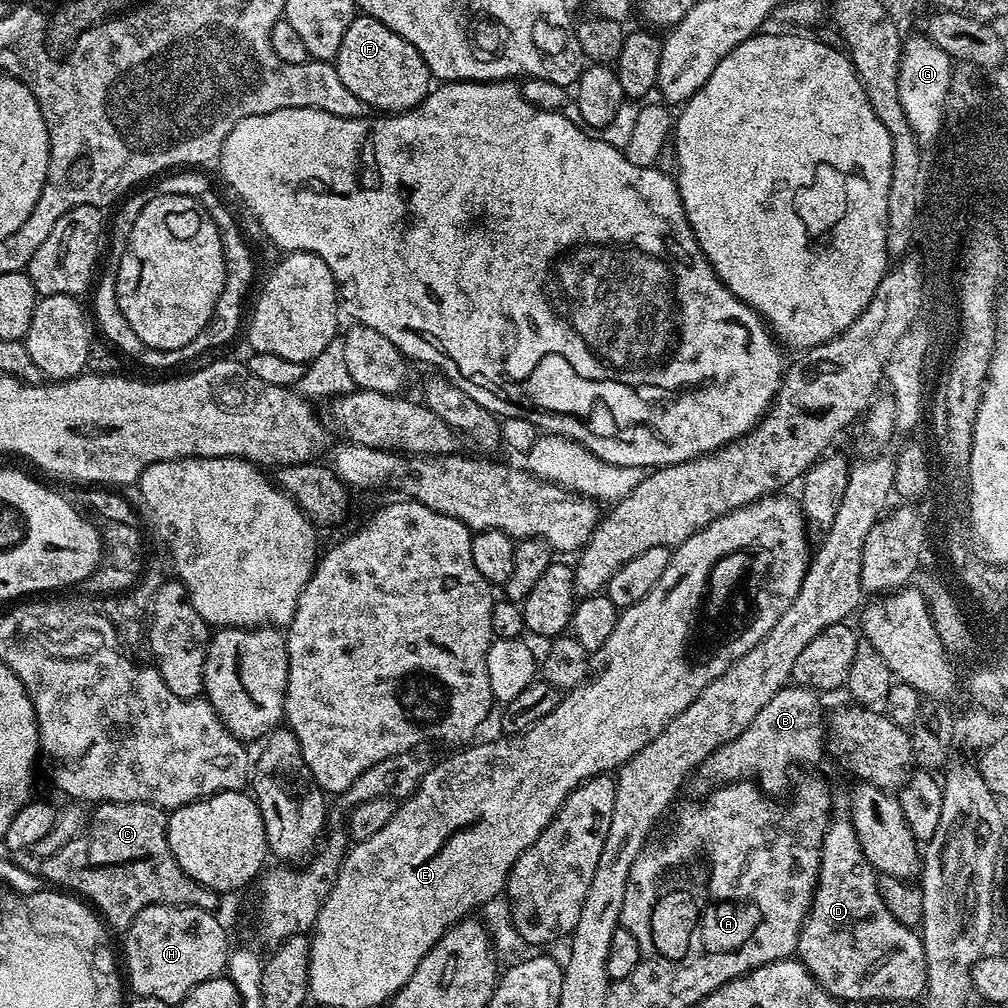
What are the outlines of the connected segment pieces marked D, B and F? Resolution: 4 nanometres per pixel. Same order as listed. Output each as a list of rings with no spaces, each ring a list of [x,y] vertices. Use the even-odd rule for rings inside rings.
[[[836,818],[828,825],[820,855],[820,878],[816,882],[816,892],[812,895],[812,907],[800,931],[795,955],[806,966],[808,973],[827,992],[833,994],[865,992],[865,997],[874,1000],[905,1002],[919,1001],[925,995],[928,971],[924,941],[919,931],[902,926],[902,922],[898,922],[898,918],[886,910],[886,902],[882,902],[880,893],[878,873],[861,850],[851,819]]]
[[[785,686],[758,710],[758,718],[738,734],[736,740],[722,745],[718,750],[711,752],[698,769],[698,776],[709,780],[709,785],[719,786],[730,784],[738,780],[753,780],[759,784],[760,791],[765,794],[777,794],[788,788],[788,771],[792,764],[816,764],[826,756],[826,712],[820,709],[821,697],[813,689],[799,686]]]
[[[360,14],[350,22],[346,34],[342,34],[342,46],[338,46],[334,63],[346,90],[380,114],[399,114],[417,108],[430,91],[430,73],[422,54],[373,16]]]

